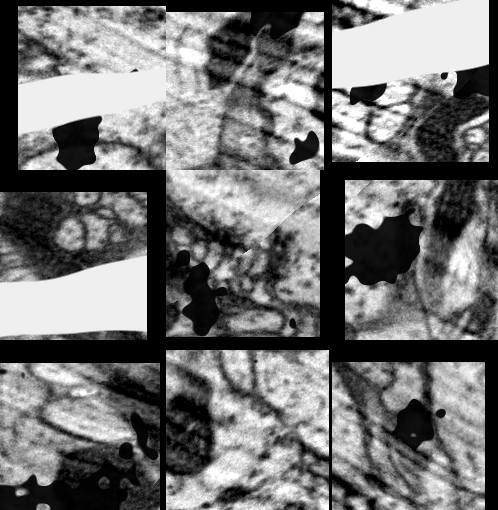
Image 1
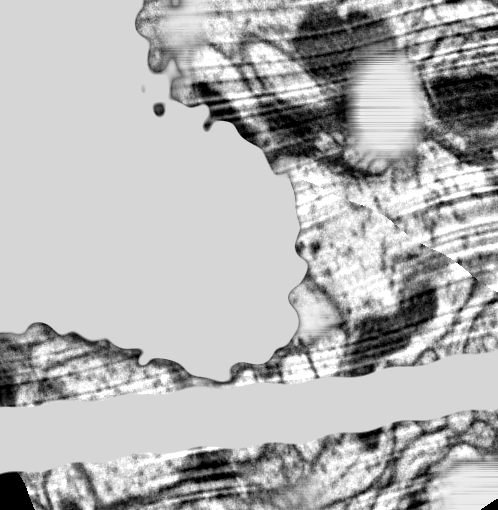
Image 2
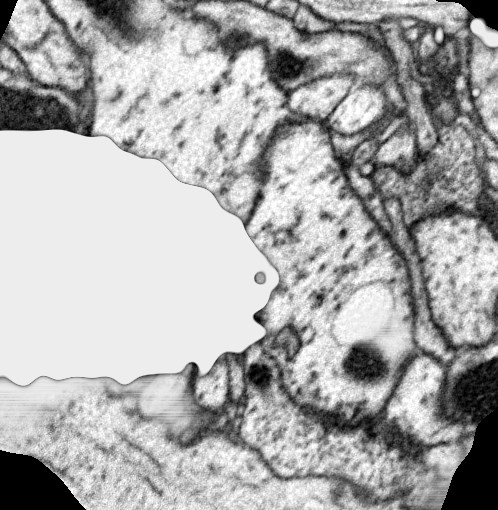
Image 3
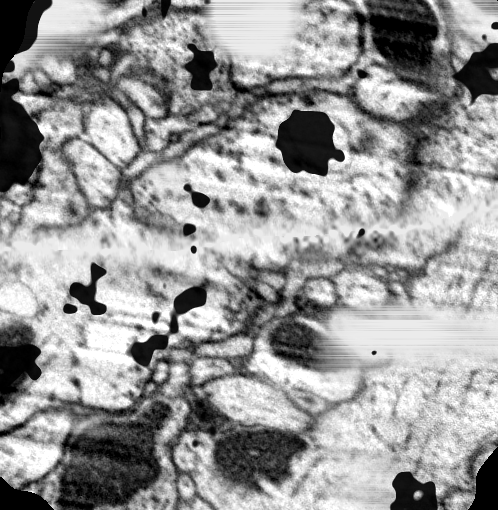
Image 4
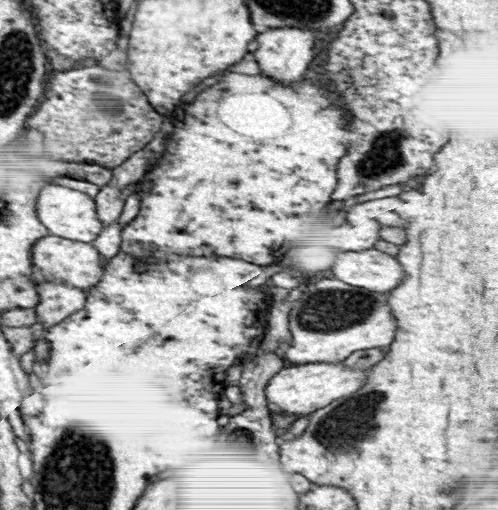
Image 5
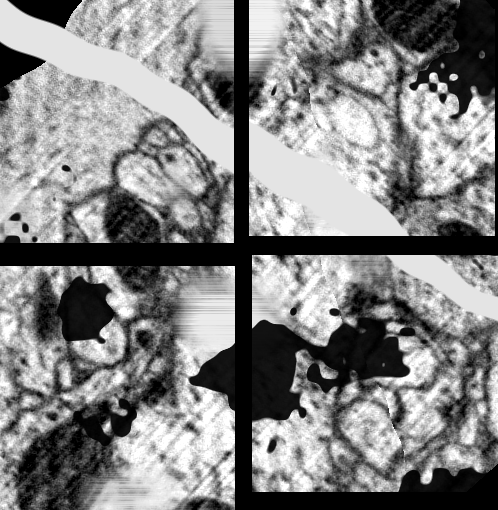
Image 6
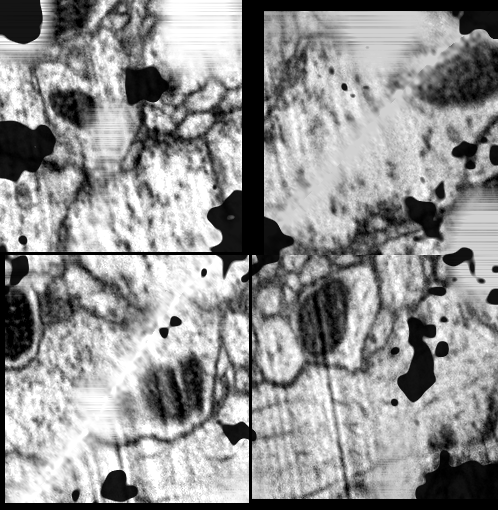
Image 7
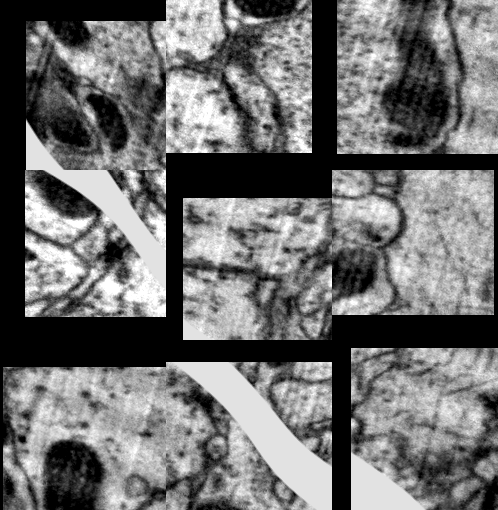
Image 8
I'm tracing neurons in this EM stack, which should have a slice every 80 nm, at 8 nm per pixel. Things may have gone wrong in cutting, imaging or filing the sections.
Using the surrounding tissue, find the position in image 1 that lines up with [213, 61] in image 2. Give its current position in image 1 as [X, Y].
[60, 371]

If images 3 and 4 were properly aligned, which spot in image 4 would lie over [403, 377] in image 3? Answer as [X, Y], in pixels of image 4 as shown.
[385, 103]

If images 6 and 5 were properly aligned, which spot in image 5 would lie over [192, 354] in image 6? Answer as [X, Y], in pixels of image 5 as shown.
[215, 336]

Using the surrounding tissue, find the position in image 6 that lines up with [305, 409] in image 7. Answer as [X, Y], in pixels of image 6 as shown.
[93, 154]

